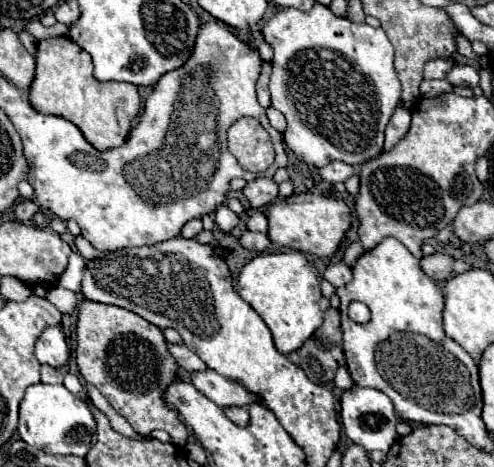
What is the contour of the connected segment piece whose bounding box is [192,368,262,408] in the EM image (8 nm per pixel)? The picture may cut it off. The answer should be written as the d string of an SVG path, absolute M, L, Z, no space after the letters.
M204 370L204 372L194 372L192 374L192 384L208 396L212 402L216 402L220 408L230 408L230 406L250 406L252 402L262 402L260 396L248 392L242 384L226 380L214 370Z

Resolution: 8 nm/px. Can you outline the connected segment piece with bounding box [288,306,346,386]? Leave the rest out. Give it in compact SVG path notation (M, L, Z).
M328 308L324 312L324 324L316 330L316 334L296 352L288 354L296 366L300 366L306 376L320 386L332 384L334 372L346 364L344 352L340 348L342 332L340 332L340 314L336 308Z

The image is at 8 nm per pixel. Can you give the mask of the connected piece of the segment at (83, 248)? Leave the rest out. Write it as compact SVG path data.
M76 236L76 248L78 248L78 252L80 252L86 260L92 260L92 258L98 256L98 250L92 248L90 242L88 242L84 236Z

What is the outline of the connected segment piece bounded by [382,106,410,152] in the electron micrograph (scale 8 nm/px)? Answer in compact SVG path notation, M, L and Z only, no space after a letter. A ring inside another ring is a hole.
M398 106L398 108L394 110L390 122L388 122L388 128L384 130L384 136L386 136L386 138L384 138L384 148L382 148L382 152L392 150L392 148L406 136L408 128L410 128L410 110Z

